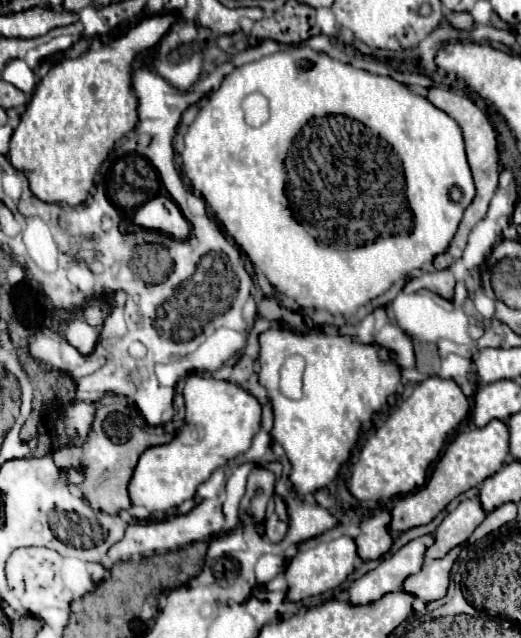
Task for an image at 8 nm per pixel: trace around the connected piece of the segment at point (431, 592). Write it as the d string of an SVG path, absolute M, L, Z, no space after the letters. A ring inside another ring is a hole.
M466 544L455 547L444 559L424 561L422 569L404 581L404 591L422 601L436 601L446 595L450 569Z

